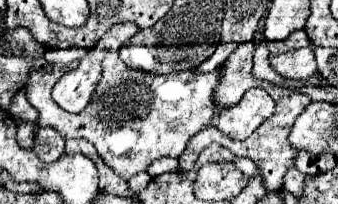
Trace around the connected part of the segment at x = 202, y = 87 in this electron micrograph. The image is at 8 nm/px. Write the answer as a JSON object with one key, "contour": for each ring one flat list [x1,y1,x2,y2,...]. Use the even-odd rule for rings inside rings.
{"contour":[[107,52,105,60,103,60,103,72,101,72,101,80,89,100,89,104,85,106,83,112,79,114,69,114,65,110,61,110,61,106,55,104,55,100,51,98,51,90,55,86,55,82,69,70,77,68,77,60,67,64,67,66,53,66,51,72,33,72,29,74,25,92,27,92,27,100,31,102,31,106,37,108,39,112,39,122,37,126,51,126,55,130,59,130,59,134,63,134,63,138,85,138,89,140,99,156,103,158,103,162,121,178,129,180,131,176,145,172,157,158,169,156,169,158,179,158,187,146,187,142,205,126,215,126,219,128,223,134,227,134,233,140,245,140,253,134,255,128,261,126,263,120,267,120,273,114,275,102,273,98,267,94,267,90,263,88,255,88,255,90,247,90,245,96,231,108,217,108,215,106,215,90,221,82,223,76,223,66,215,68,213,72,207,74,195,74,195,72,181,72,181,74,167,74,167,76,151,76,145,74,141,70,133,70,127,68,123,64,123,60,119,58,117,52]]}

